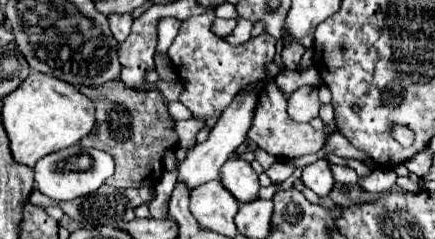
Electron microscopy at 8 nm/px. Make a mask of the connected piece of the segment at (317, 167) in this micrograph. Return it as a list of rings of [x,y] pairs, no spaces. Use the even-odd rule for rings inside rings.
[[[318,159],[312,165],[306,165],[302,169],[302,181],[308,189],[312,189],[316,195],[326,197],[334,189],[334,173],[332,163],[326,159]]]

